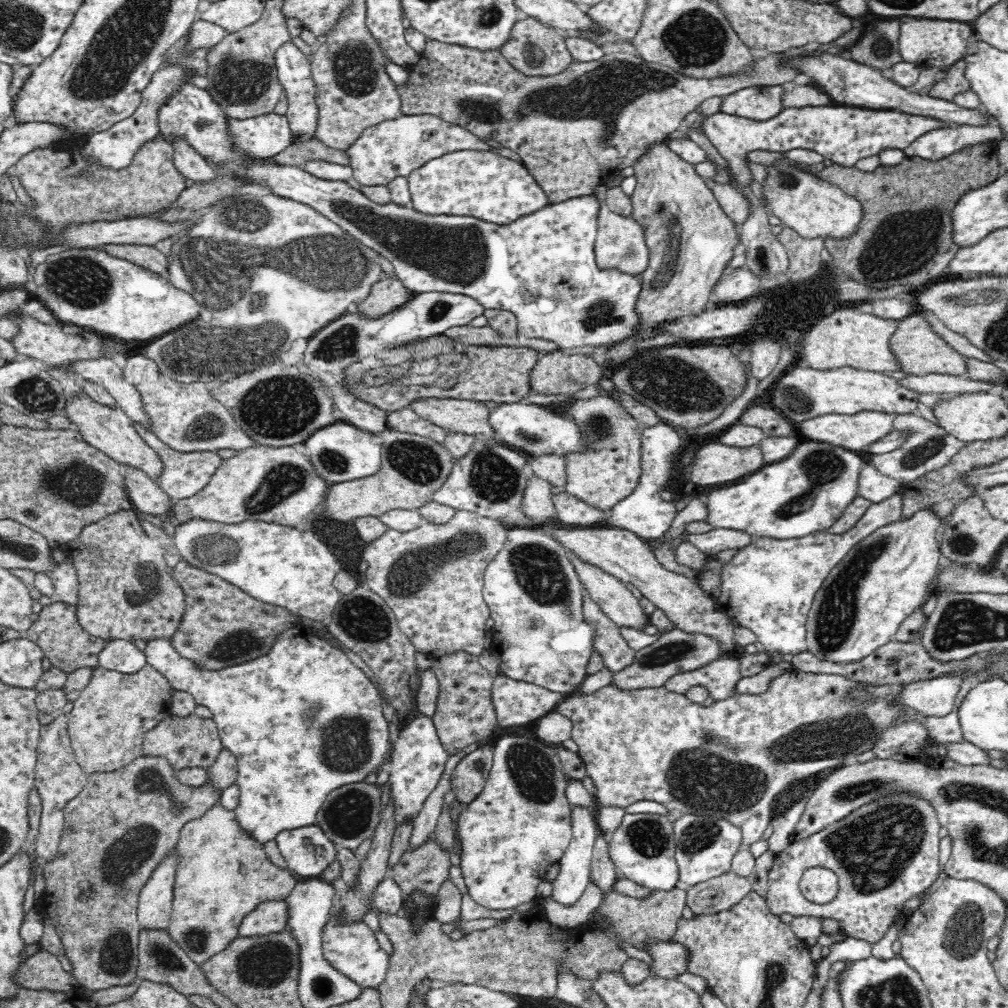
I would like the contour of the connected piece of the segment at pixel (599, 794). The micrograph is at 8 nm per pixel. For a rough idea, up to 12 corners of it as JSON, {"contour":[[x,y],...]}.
{"contour":[[839,674],[710,706],[610,683],[554,710],[600,805],[718,815],[742,846],[793,780],[823,780],[900,715]]}

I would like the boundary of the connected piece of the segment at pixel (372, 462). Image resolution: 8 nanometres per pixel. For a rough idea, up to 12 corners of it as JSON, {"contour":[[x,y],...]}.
{"contour":[[336,421],[304,443],[332,484],[382,468],[377,435]]}

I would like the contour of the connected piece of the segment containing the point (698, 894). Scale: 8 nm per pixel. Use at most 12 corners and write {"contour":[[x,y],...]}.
{"contour":[[732,872],[689,887],[686,904],[696,914],[730,910],[752,879]]}

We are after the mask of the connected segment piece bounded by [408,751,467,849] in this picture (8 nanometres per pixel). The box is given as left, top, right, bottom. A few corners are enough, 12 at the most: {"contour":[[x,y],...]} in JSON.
{"contour":[[466,755],[448,758],[437,787],[412,823],[408,849],[436,831],[446,796],[452,794],[452,774]]}

